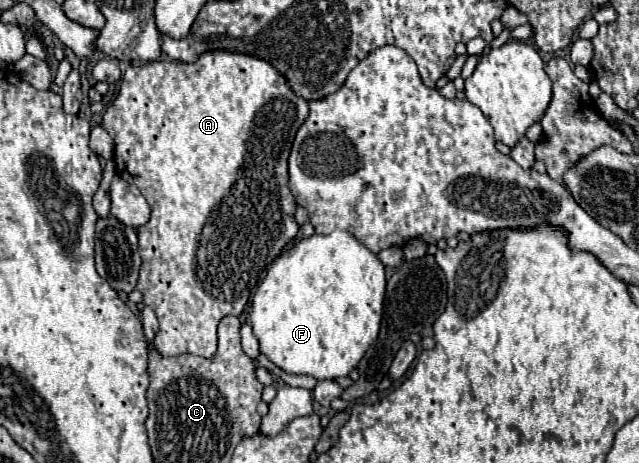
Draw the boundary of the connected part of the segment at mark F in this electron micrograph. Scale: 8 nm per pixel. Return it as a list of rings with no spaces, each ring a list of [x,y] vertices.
[[[333,231],[329,235],[311,235],[291,241],[271,263],[267,277],[257,287],[249,323],[259,341],[261,353],[279,369],[295,375],[311,375],[317,381],[347,377],[361,361],[367,347],[377,339],[385,297],[385,267],[349,231]]]

